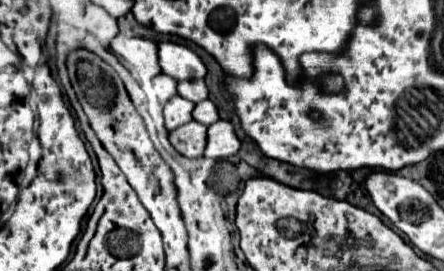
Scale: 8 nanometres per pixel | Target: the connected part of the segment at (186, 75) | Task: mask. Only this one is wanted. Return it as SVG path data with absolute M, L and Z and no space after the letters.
M176 42L158 44L158 62L162 72L172 76L174 80L204 78L206 74L206 66L198 58L198 54L192 52L188 46L182 46Z

